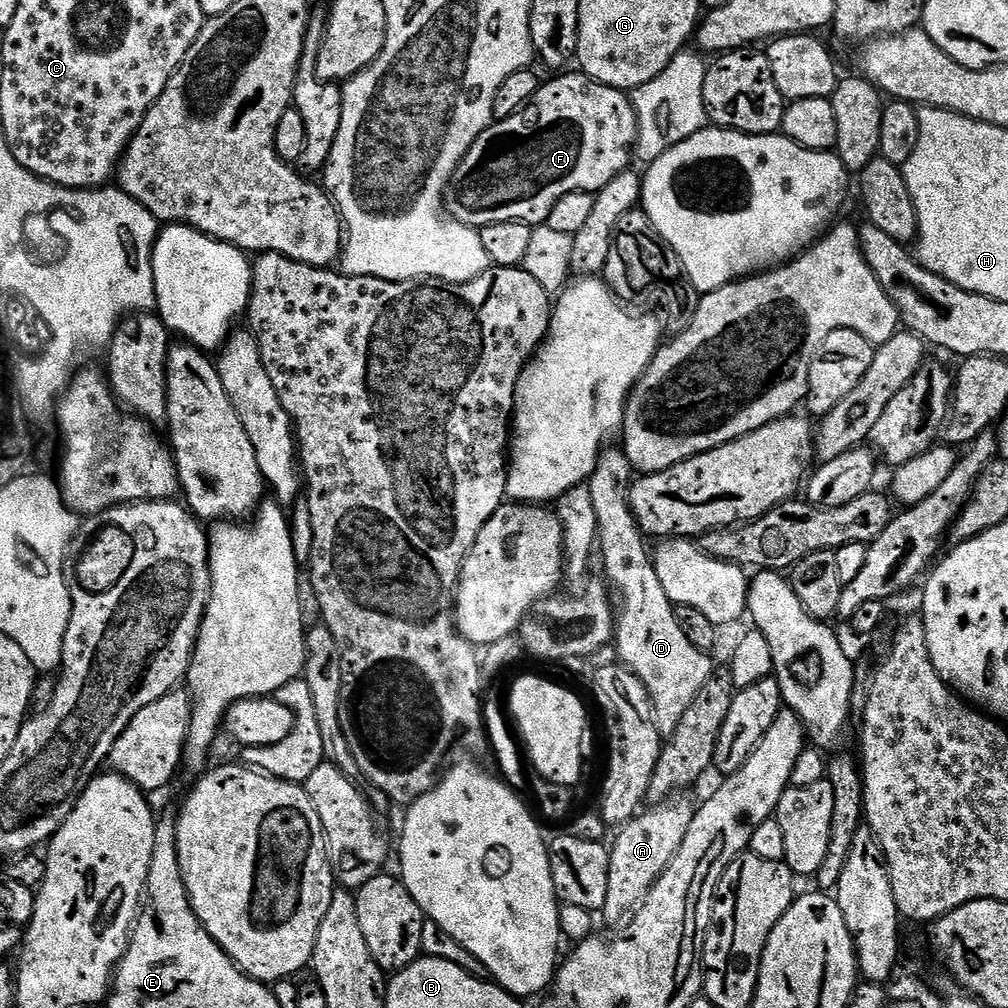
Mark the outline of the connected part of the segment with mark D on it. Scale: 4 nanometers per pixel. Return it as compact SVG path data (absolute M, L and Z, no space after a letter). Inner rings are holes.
M605 447L601 451L598 462L586 483L590 490L590 498L594 501L594 514L598 514L598 530L600 531L598 556L599 559L600 556L604 559L604 572L609 580L607 583L618 605L618 611L614 616L614 649L616 648L617 654L620 655L617 656L619 663L630 669L646 686L652 699L652 718L655 726L660 731L661 737L667 738L674 734L674 729L678 727L682 714L690 710L690 702L694 702L702 686L706 686L714 670L714 663L712 664L711 660L713 657L709 653L700 652L698 646L693 646L690 638L686 638L686 634L682 634L682 629L678 626L676 609L670 602L670 598L666 598L666 590L662 590L662 582L658 582L656 568L652 565L649 541L640 531L636 516L632 513L631 506L628 505L634 479L632 463L629 462L623 447L612 447Z

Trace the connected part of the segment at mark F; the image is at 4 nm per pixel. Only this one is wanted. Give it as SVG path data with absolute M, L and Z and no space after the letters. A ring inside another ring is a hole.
M579 70L553 76L556 77L549 84L548 81L541 83L525 108L510 118L493 122L476 139L474 146L470 146L458 170L454 170L452 181L444 192L444 206L449 216L467 228L479 230L496 223L543 225L558 198L575 192L598 193L610 178L622 174L633 163L637 126L629 93L591 80Z

